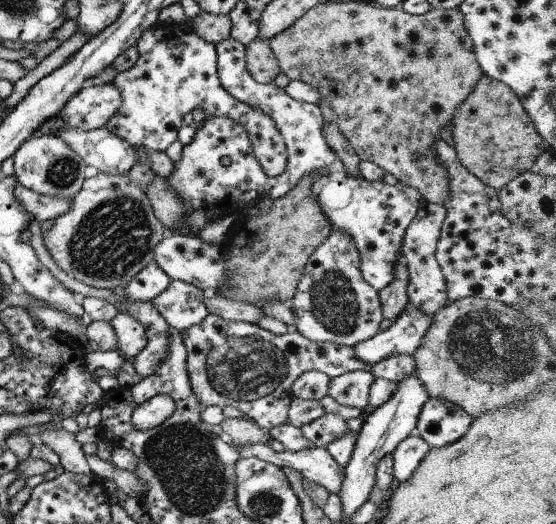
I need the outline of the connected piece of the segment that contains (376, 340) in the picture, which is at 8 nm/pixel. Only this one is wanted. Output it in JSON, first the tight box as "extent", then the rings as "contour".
{"extent":[353,307,431,366],"contour":[[[415,307],[403,309],[384,331],[354,345],[353,353],[371,366],[389,355],[412,355],[427,333],[431,317]]]}

